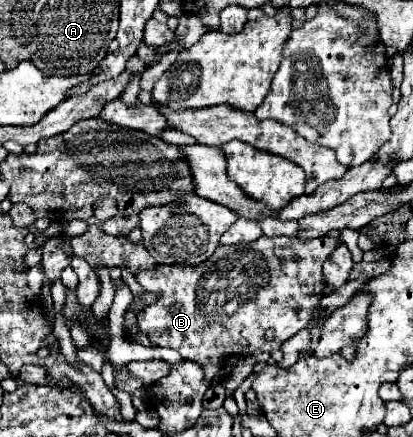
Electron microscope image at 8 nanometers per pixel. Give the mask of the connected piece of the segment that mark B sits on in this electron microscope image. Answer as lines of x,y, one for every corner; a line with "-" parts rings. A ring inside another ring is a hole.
261,237
257,239
257,243
247,243
247,245
221,245
205,263
197,265
197,267
181,267
181,265
159,265
155,267
153,271
141,271
141,275
137,275
137,281
143,285
143,289
147,291
157,291
161,293
161,299
153,305
153,307
145,307
145,311
141,311
141,315
137,315
137,323
139,323
139,329
143,329
151,343
155,347
171,347
175,351
179,351
183,355
183,359
189,359
189,361
197,361
203,371
205,371
205,381
207,385
219,385
219,383
225,383
231,375
231,371
235,369
235,365
245,359
245,357
251,357
255,349
263,349
263,351
273,351
277,347
281,347
287,339
291,339
297,331
305,329
315,313
315,309
319,307
319,301
323,297
323,279
321,279
321,267
325,263
325,259
341,245
341,239
333,239
333,237
319,237
319,239
311,239
309,243
297,243
297,239
293,237
-
267,331
273,331
273,337
267,339

